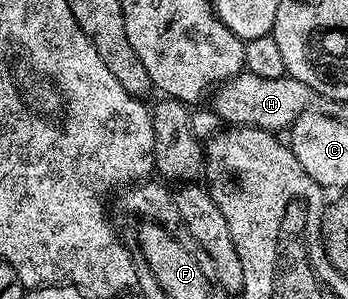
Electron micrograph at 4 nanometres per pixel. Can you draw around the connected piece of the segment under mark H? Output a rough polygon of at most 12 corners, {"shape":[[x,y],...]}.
{"shape":[[245,69],[215,88],[229,124],[283,133],[315,108],[316,91],[287,73]]}

